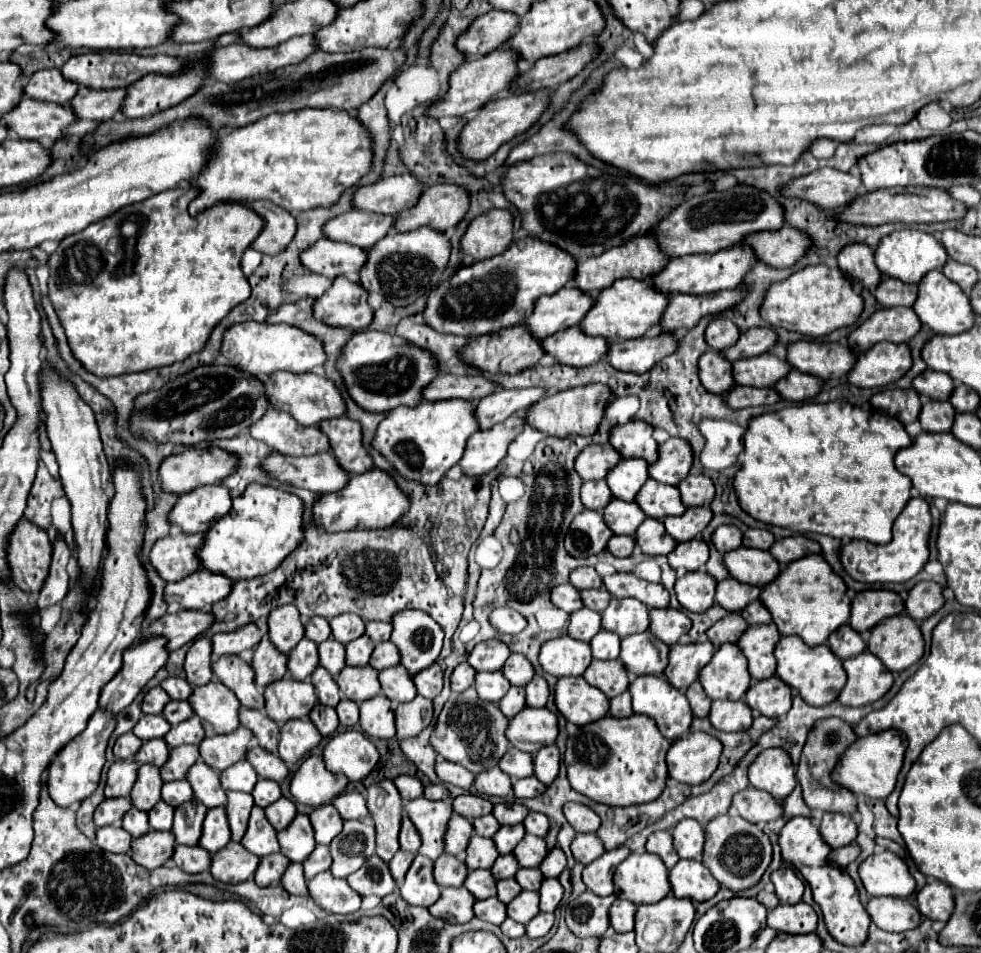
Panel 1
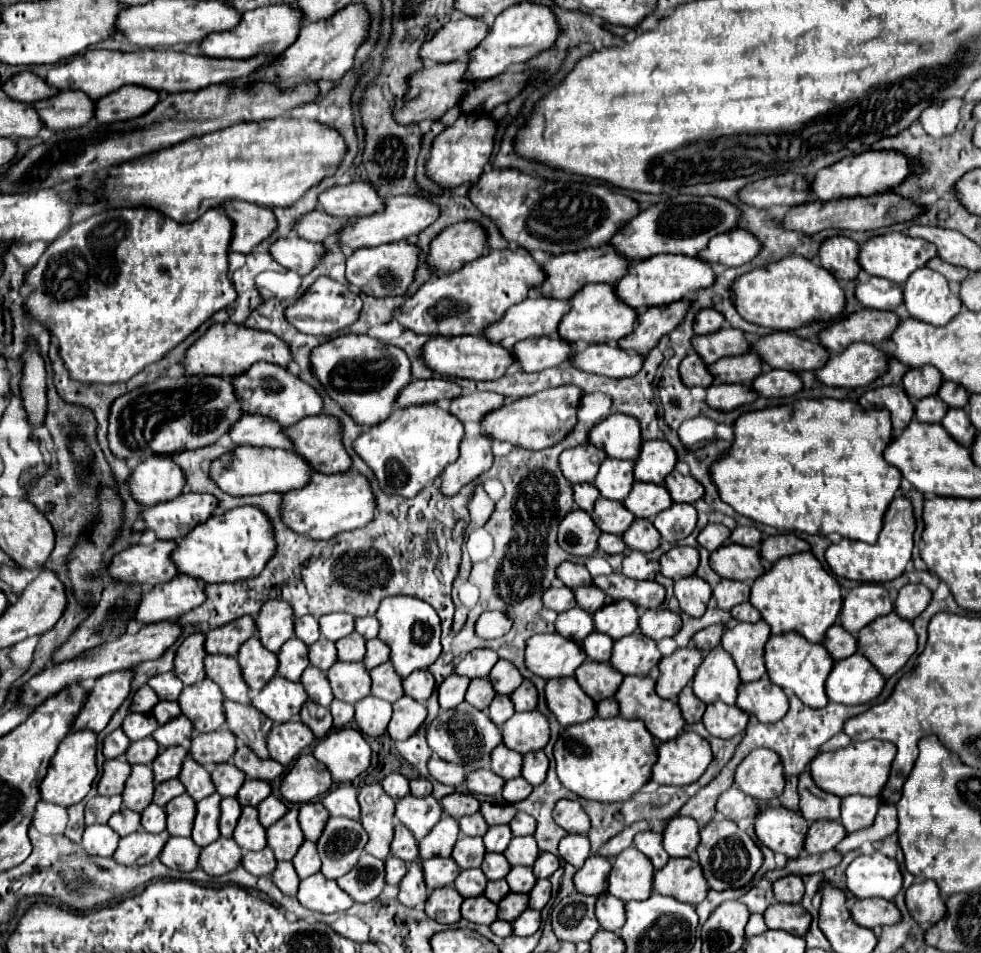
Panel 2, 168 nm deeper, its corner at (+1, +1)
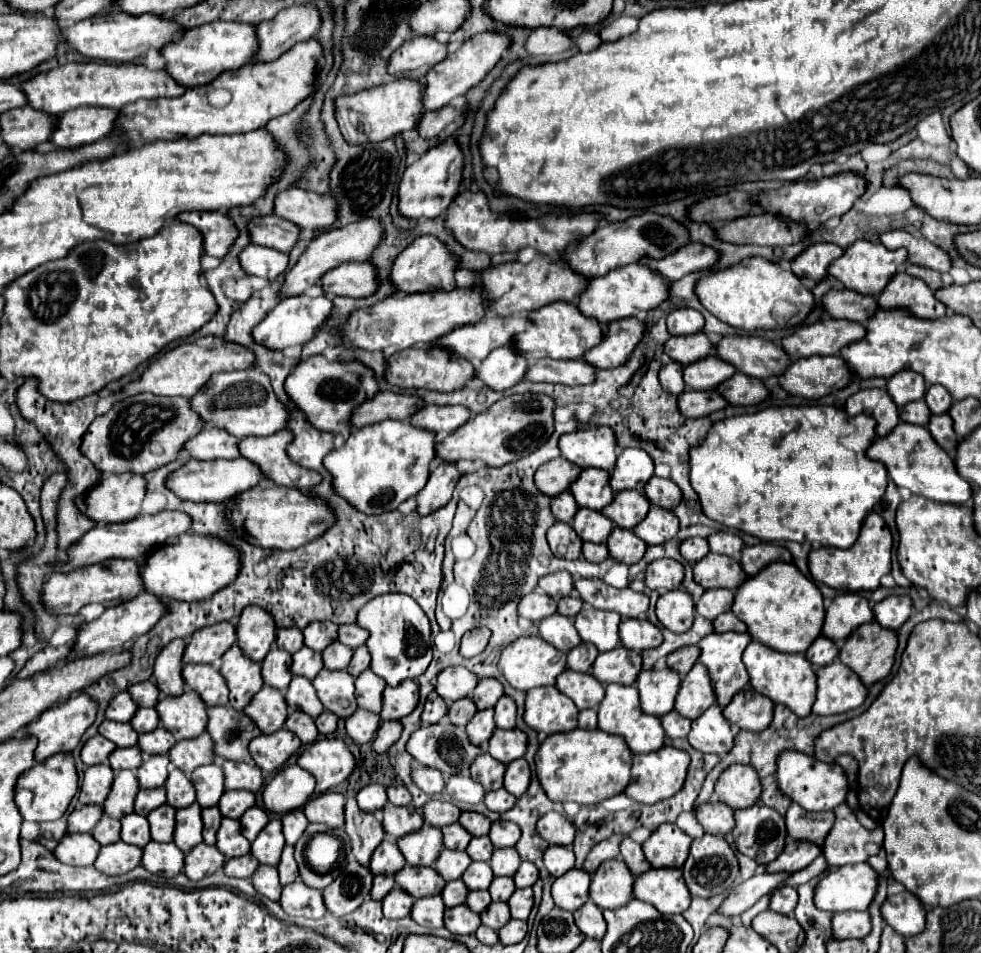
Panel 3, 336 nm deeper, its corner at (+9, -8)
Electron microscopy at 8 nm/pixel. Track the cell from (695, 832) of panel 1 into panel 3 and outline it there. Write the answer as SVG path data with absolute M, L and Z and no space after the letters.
M663 823L653 835L643 843L643 851L651 867L683 867L689 857L691 837L681 831L675 823Z

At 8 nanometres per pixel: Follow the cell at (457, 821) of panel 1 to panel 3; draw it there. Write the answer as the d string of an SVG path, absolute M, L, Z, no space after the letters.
M423 825L421 831L415 831L411 835L405 835L403 839L397 841L405 861L409 865L421 867L421 865L433 865L437 861L437 855L443 851L443 839L441 839L441 829Z

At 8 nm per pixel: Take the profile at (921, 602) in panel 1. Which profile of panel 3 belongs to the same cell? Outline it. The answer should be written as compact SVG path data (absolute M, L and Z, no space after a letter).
M891 595L873 607L875 621L881 627L889 627L893 631L897 631L909 619L911 611L913 611L913 601L909 595Z

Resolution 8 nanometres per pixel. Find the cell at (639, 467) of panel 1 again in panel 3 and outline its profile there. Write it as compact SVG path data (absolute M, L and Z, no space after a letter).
M583 469L579 479L571 485L571 493L579 507L589 507L595 511L607 507L615 497L609 487L609 471L601 469Z

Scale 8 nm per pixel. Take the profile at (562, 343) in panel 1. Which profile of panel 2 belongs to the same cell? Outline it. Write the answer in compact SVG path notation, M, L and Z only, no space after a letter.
M541 336L517 342L511 348L511 354L523 372L541 372L545 368L553 368L561 362L567 362L569 350L571 346L565 346L565 342L561 342L559 338Z

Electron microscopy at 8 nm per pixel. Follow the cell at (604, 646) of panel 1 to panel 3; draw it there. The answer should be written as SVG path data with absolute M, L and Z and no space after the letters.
M579 643L577 647L573 647L567 655L567 667L573 671L581 671L581 673L589 673L589 667L593 665L593 659L597 659L599 651L591 645L591 643Z

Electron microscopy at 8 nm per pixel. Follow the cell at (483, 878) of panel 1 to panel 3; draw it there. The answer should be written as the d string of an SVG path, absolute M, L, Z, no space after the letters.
M461 879L449 881L449 883L445 885L443 893L441 893L441 897L443 897L443 901L445 901L447 907L455 907L455 905L465 903L467 895L469 895L469 889L465 887L465 883L463 883Z

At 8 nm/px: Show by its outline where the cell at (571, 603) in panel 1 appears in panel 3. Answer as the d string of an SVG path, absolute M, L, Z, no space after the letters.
M529 593L519 603L519 615L525 619L531 619L533 623L539 623L541 619L557 613L557 601L549 599L549 595L541 593Z

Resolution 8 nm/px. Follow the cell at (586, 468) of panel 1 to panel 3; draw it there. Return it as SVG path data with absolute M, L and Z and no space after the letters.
M557 457L537 469L535 483L537 483L539 491L555 497L561 491L569 489L569 483L573 483L573 479L577 479L579 471L581 471L581 467L577 467L575 463L565 461L565 457Z

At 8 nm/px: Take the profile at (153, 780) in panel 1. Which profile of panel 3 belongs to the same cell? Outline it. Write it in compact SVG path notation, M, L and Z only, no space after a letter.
M119 771L115 775L115 781L111 785L111 793L107 801L103 803L103 809L109 817L121 819L129 813L133 813L133 803L139 791L139 783L133 771Z

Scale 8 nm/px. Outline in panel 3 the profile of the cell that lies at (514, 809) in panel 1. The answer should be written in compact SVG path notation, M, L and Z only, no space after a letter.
M465 811L461 813L459 817L459 823L475 837L481 837L481 835L487 835L489 833L489 827L491 827L491 821L481 815L481 813L473 813L473 811Z

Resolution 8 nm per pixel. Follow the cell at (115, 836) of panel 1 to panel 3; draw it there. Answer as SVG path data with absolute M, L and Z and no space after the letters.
M91 833L65 835L55 849L55 857L67 865L93 865L101 845L93 839Z

